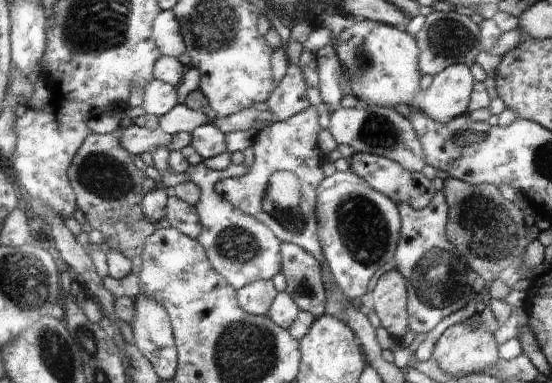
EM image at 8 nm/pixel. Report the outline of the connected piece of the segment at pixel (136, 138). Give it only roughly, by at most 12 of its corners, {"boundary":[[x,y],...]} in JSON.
{"boundary":[[134,124],[122,128],[121,142],[134,155],[170,147],[174,137]]}

